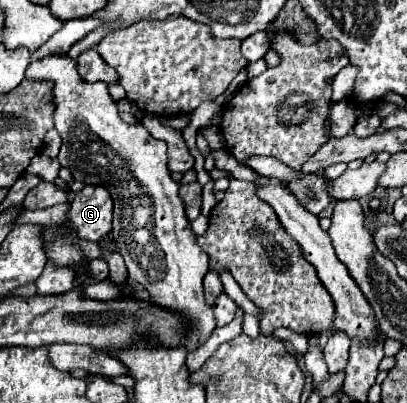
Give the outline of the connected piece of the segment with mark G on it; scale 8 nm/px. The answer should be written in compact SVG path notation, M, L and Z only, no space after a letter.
M84 186L76 192L68 210L68 224L78 238L102 242L112 228L112 200L102 186Z

